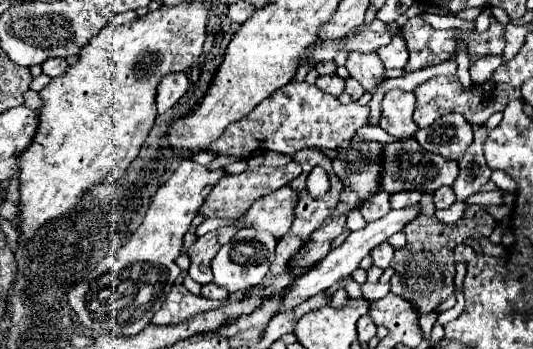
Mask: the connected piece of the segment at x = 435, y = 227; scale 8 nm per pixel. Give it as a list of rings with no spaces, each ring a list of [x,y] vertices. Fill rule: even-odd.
[[[478,211],[476,217],[472,217],[472,219],[462,217],[462,219],[458,219],[456,223],[442,223],[442,221],[438,221],[436,217],[418,217],[416,221],[408,223],[408,227],[404,229],[408,243],[406,243],[406,247],[394,251],[394,259],[392,259],[392,265],[390,265],[390,267],[396,269],[394,277],[390,279],[390,285],[392,285],[390,291],[396,293],[396,295],[400,295],[400,297],[404,297],[404,299],[408,299],[408,301],[412,301],[412,303],[420,309],[422,315],[434,311],[434,309],[436,309],[442,301],[446,301],[446,299],[454,293],[454,289],[456,289],[456,287],[454,287],[456,267],[454,267],[454,261],[452,261],[452,249],[454,249],[456,245],[460,245],[466,237],[478,237],[478,229],[476,229],[476,227],[490,227],[490,233],[492,233],[494,219],[492,219],[486,211]]]

